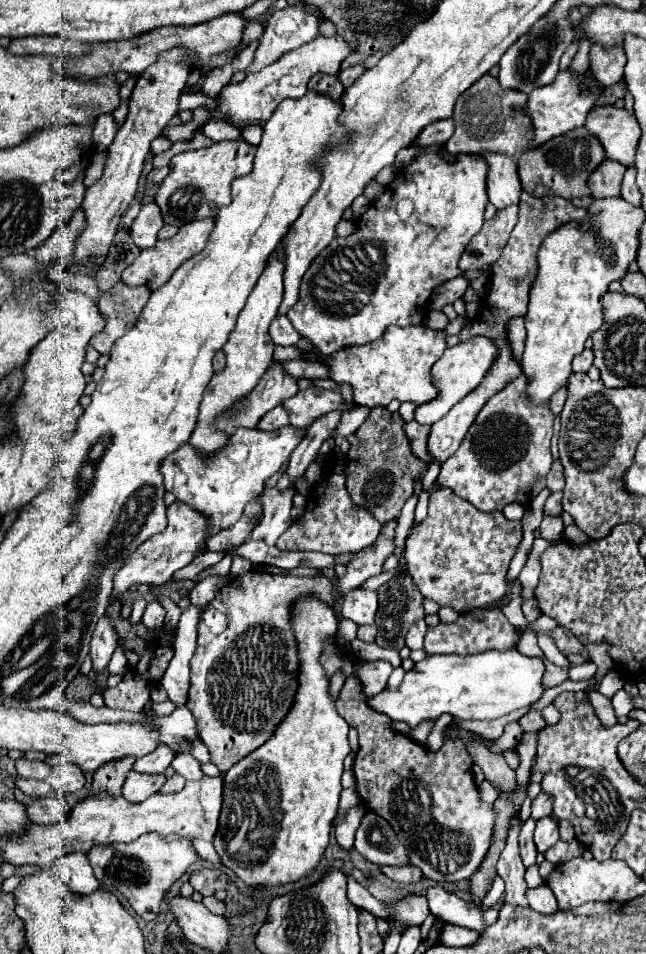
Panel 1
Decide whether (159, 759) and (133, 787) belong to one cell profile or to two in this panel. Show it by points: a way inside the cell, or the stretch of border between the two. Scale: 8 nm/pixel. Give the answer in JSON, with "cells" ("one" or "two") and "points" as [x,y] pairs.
{"cells":"two","points":[[133,769],[136,772],[141,772],[142,774],[164,775]]}

